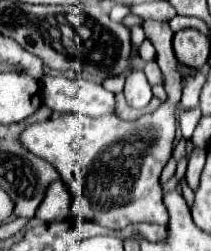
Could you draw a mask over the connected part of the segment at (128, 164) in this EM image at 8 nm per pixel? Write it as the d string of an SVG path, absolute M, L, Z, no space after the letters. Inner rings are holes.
M144 21L144 31L150 37L152 45L156 47L156 61L164 73L164 89L168 93L168 101L162 103L160 109L156 109L150 115L142 115L138 121L132 121L132 123L126 123L126 121L118 119L116 115L94 119L94 117L78 115L78 113L68 113L68 115L60 115L56 119L48 119L44 123L34 123L20 135L20 141L28 151L50 161L56 167L62 181L68 185L68 189L72 193L72 213L76 217L94 221L108 229L122 229L128 223L140 223L140 221L158 223L158 225L166 227L170 221L168 211L162 203L160 173L172 155L172 141L174 141L174 133L176 133L174 109L182 95L182 83L178 77L178 71L174 69L174 63L176 63L174 49L172 49L174 33L172 33L170 25L166 21Z

